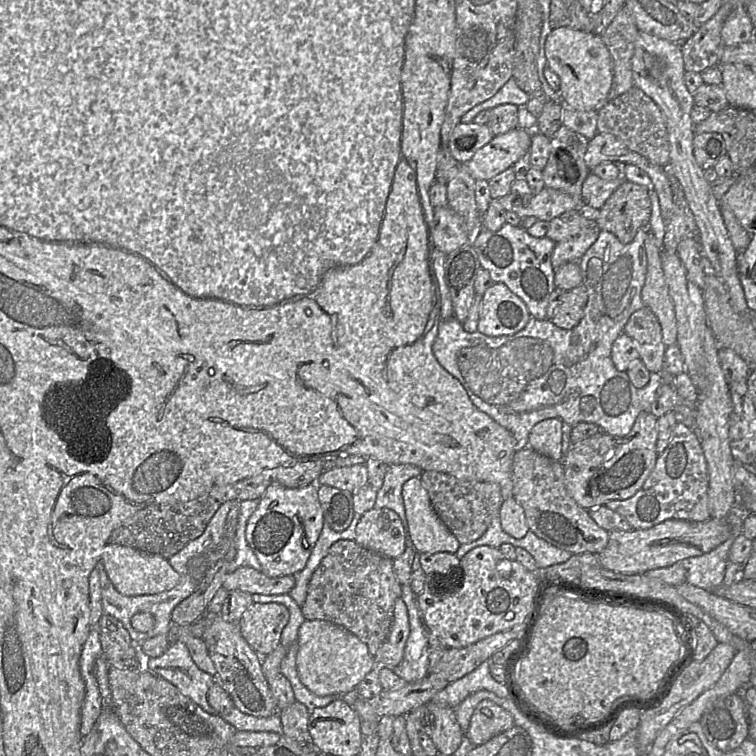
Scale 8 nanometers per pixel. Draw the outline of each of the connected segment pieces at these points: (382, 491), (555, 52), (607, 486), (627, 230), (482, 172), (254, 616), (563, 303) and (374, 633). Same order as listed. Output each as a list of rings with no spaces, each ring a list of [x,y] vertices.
[[[410,464],[390,465],[381,488],[377,490],[374,508],[389,508],[395,511],[406,526],[403,485],[407,480],[419,477],[422,472],[419,467]]]
[[[560,27],[548,35],[544,51],[547,66],[560,78],[560,101],[566,109],[589,111],[608,101],[613,71],[609,51],[600,35]]]
[[[642,412],[625,436],[601,431],[568,447],[560,462],[565,471],[567,492],[579,506],[587,510],[595,509],[612,500],[626,500],[641,489],[658,458],[658,418],[650,412]]]
[[[624,180],[600,208],[596,222],[602,231],[611,232],[620,242],[627,244],[634,239],[640,228],[648,224],[651,213],[650,189],[646,186]]]
[[[516,127],[505,134],[494,136],[469,161],[460,164],[475,180],[490,180],[529,152],[534,133]]]
[[[253,603],[237,622],[247,643],[262,656],[271,654],[281,642],[281,634],[290,619],[289,610],[279,603]]]
[[[584,285],[567,292],[558,292],[558,297],[547,308],[547,319],[559,328],[573,328],[583,317],[587,299]]]
[[[338,540],[314,571],[301,611],[308,621],[325,620],[344,627],[365,643],[369,653],[376,657],[390,632],[394,605],[401,596],[402,587],[393,569],[393,559],[354,540]]]

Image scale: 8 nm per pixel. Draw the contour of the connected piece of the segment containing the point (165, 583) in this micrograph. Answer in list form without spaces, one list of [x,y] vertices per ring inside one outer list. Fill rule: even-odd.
[[[109,542],[100,560],[117,591],[125,596],[157,594],[173,589],[180,582],[180,574],[170,565],[168,558],[149,554],[132,547]]]

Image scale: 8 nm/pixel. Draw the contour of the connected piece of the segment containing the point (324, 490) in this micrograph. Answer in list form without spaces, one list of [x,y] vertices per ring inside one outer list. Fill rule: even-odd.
[[[320,485],[318,499],[323,510],[324,523],[331,529],[342,532],[351,525],[355,516],[353,493]]]

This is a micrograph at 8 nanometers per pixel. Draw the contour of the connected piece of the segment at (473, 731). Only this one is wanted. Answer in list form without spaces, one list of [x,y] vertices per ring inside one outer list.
[[[483,700],[476,707],[465,736],[480,746],[513,726],[511,713],[490,700]]]

